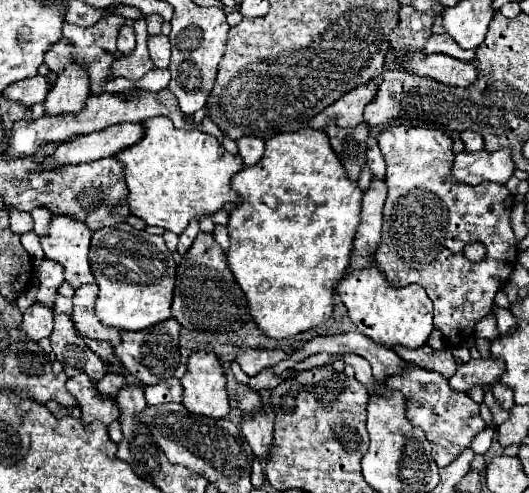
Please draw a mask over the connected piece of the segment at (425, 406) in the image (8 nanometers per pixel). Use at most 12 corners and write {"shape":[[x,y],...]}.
{"shape":[[407,366],[389,378],[407,398],[439,468],[485,428],[479,404],[441,374]]}

